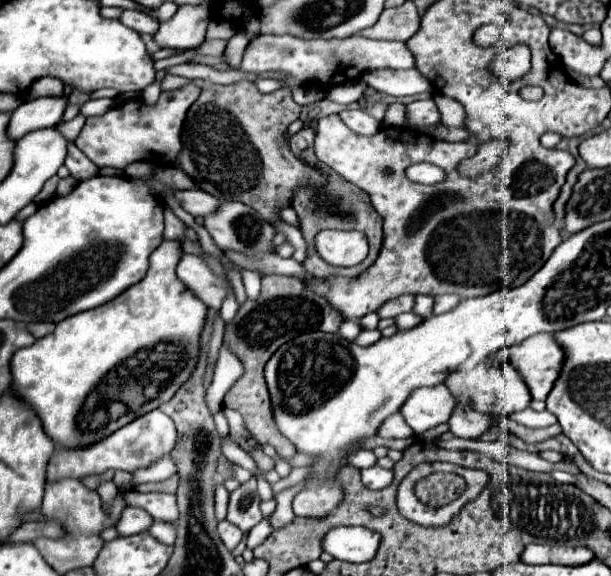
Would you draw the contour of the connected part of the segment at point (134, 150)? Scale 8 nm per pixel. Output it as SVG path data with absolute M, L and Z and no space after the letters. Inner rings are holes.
M190 82L182 88L162 92L154 106L148 106L142 98L132 98L110 108L102 116L86 118L86 124L74 142L98 168L110 166L124 170L132 162L154 162L158 168L178 166L178 154L182 152L182 124L188 108L198 96L200 88Z

